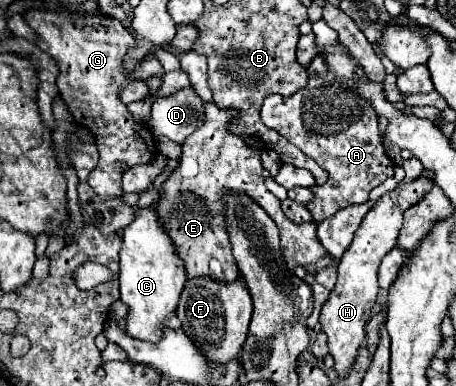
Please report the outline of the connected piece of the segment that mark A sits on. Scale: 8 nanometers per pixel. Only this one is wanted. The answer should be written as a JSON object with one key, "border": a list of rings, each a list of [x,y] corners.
{"border":[[[317,55],[307,67],[307,73],[309,83],[301,91],[289,97],[269,95],[263,101],[261,121],[269,129],[279,131],[329,173],[325,185],[309,187],[313,201],[305,203],[313,221],[321,223],[343,207],[365,203],[371,189],[393,177],[393,163],[385,153],[383,137],[377,129],[377,113],[365,99],[353,93],[353,81],[333,75],[327,69],[325,55]]]}

